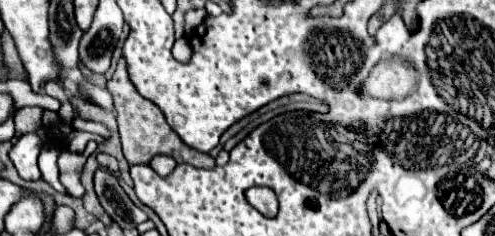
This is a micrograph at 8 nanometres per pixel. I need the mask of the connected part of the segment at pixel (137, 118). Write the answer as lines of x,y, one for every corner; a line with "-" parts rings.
119,60
117,70
113,78
107,82
107,90
113,94
115,100
115,112
117,112
117,122
119,122
119,136
121,136
121,146
123,146
123,156
129,164
149,164
149,160
155,154
167,154
173,156
177,162
191,164
195,168
211,168
215,166
215,160
209,154
195,152
193,148
187,148
183,140
171,130
171,126
165,122
163,112
147,98
143,98
135,86
131,84
123,60

